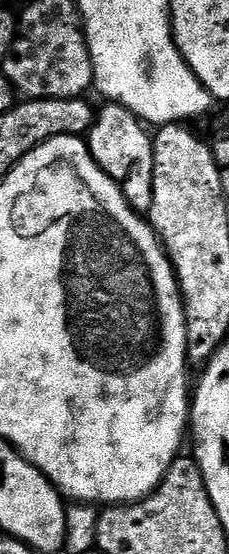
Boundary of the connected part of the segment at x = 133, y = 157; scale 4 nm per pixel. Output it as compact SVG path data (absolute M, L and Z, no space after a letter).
M106 103L103 109L97 110L94 125L88 134L88 144L92 159L107 173L120 187L124 199L128 199L130 206L137 213L149 214L152 207L152 179L154 178L154 139L151 130L132 111L128 111L120 104Z

